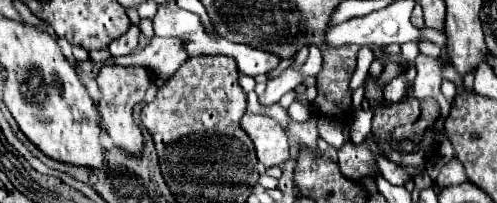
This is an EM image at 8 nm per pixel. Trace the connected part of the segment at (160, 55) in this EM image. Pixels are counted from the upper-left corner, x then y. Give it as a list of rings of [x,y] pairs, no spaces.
[[[152,37],[152,41],[142,51],[115,58],[114,62],[122,66],[144,65],[154,71],[155,77],[169,79],[186,59],[188,55],[184,55],[184,47],[180,47],[176,39]]]

